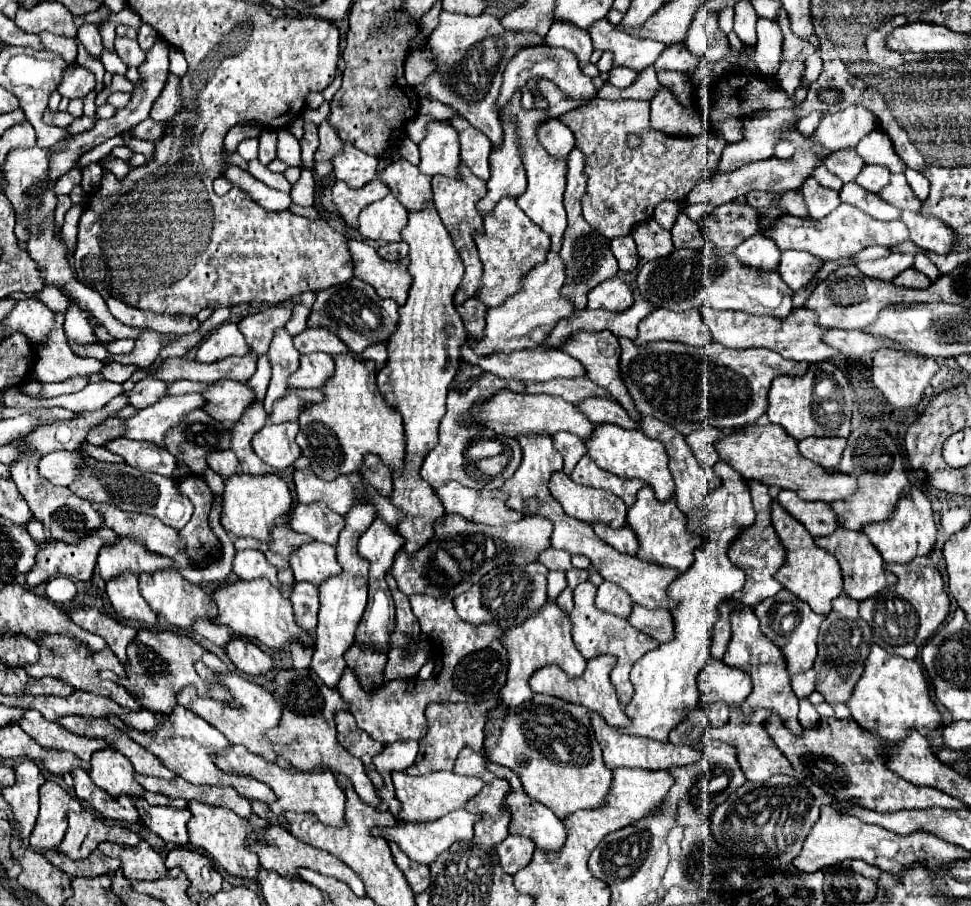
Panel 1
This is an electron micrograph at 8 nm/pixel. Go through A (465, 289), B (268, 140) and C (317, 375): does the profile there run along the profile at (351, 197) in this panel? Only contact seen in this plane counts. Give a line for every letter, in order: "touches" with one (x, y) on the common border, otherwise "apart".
A: apart
B: apart
C: apart

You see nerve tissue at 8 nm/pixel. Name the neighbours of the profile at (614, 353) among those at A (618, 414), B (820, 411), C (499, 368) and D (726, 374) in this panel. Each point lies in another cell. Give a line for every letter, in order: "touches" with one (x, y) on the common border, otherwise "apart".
A: touches (625, 409)
B: apart
C: touches (575, 358)
D: touches (624, 381)

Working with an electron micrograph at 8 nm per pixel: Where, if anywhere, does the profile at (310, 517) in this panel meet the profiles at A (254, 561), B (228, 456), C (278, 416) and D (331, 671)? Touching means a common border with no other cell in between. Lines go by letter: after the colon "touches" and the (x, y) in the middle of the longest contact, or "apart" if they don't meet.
A: apart
B: apart
C: apart
D: touches (341, 530)

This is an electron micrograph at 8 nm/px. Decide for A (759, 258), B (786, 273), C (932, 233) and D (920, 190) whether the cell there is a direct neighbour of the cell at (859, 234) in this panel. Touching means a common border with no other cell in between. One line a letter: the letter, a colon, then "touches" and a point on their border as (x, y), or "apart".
A: touches (776, 244)
B: touches (805, 251)
C: touches (907, 227)
D: apart

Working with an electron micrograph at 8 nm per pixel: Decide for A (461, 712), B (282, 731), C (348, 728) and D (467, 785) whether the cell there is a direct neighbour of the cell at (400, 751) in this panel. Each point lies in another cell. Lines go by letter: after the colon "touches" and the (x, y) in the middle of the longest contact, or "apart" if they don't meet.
A: touches (415, 758)
B: touches (377, 796)
C: touches (376, 769)
D: touches (392, 781)

